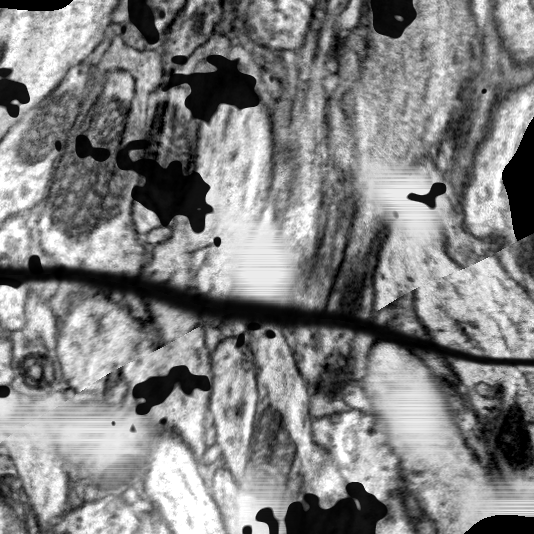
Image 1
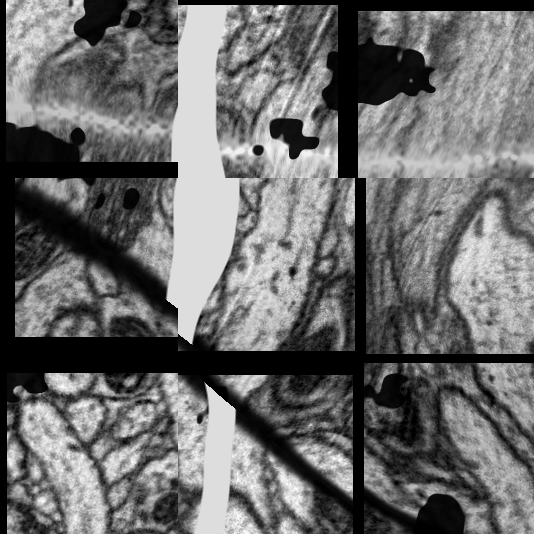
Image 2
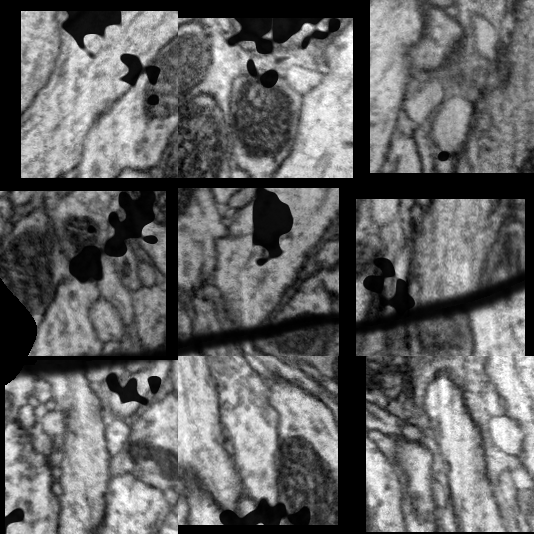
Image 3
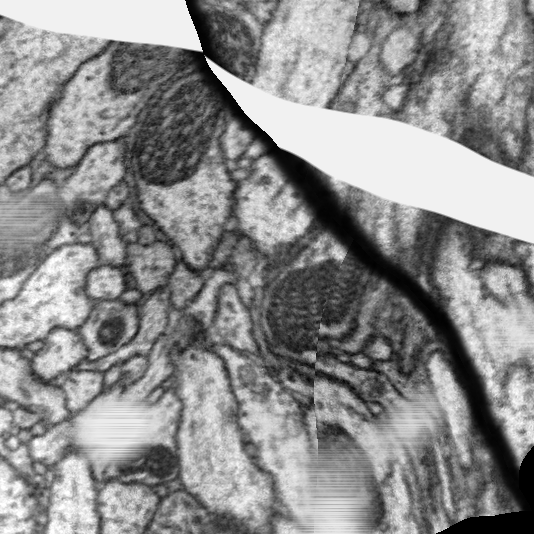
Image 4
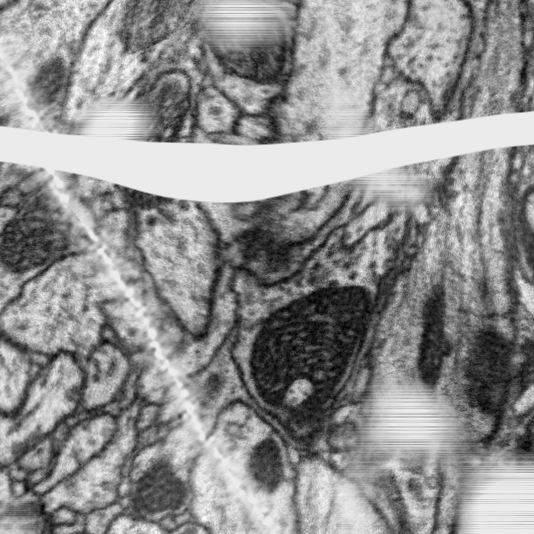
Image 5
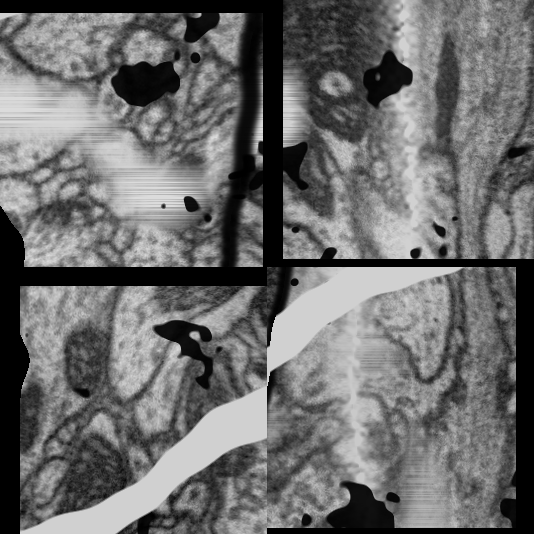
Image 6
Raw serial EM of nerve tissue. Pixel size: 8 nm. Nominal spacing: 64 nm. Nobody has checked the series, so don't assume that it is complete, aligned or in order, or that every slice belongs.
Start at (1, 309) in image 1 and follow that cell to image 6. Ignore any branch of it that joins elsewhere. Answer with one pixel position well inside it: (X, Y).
(154, 59)

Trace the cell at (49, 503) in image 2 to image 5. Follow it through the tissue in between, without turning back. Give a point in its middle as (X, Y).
(93, 488)

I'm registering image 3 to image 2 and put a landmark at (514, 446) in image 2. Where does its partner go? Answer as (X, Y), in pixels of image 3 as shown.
(480, 406)

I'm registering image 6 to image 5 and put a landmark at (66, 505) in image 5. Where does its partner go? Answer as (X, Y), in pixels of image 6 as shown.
(97, 208)

